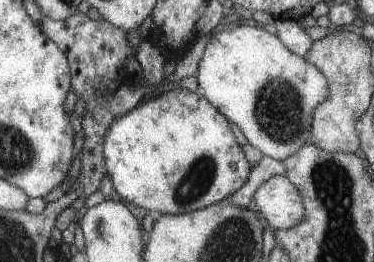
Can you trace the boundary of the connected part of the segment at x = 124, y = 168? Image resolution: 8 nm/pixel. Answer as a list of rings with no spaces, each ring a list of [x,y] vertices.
[[[175,88],[115,118],[102,146],[114,196],[160,216],[191,212],[233,195],[246,183],[251,166],[225,117],[199,92]]]

